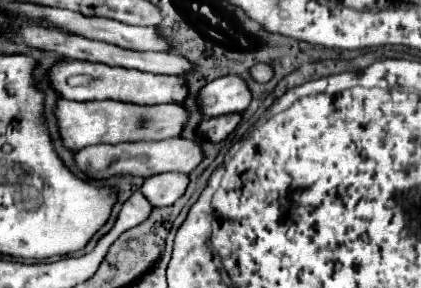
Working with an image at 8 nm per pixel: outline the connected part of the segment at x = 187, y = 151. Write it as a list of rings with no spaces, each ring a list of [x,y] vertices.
[[[166,138],[160,142],[122,142],[122,144],[96,144],[74,152],[76,166],[94,180],[108,180],[114,176],[154,176],[162,172],[188,174],[202,162],[198,142],[184,138]]]

